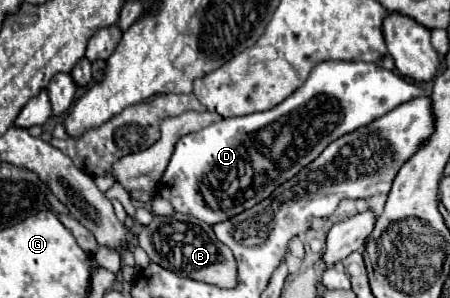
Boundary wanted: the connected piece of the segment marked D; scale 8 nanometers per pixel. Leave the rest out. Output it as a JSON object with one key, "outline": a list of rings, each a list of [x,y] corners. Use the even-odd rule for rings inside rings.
{"outline":[[[323,61],[299,89],[277,107],[221,119],[181,137],[157,193],[167,199],[177,213],[193,215],[209,225],[223,223],[267,199],[281,183],[317,159],[321,151],[341,135],[373,123],[373,119],[379,119],[421,93],[421,85],[409,83],[375,63]]]}

